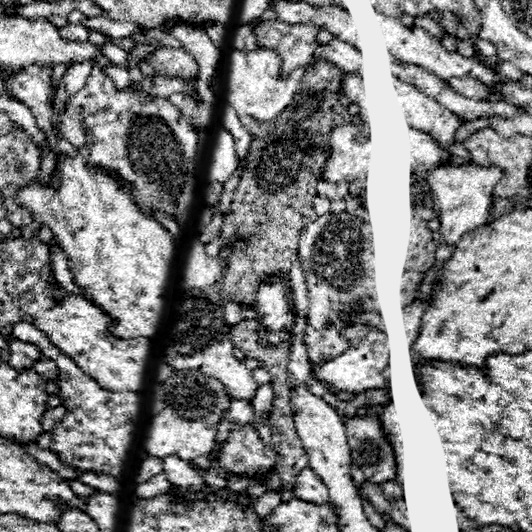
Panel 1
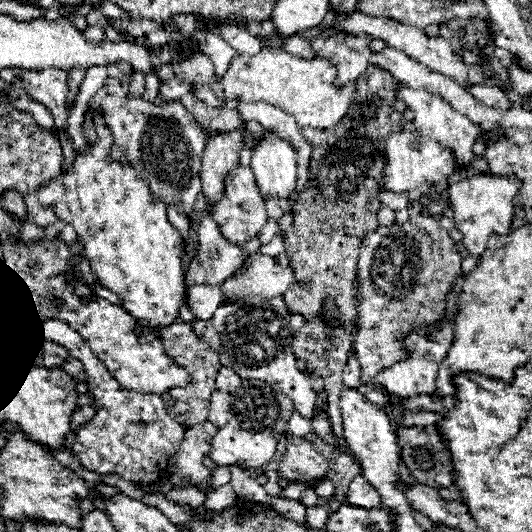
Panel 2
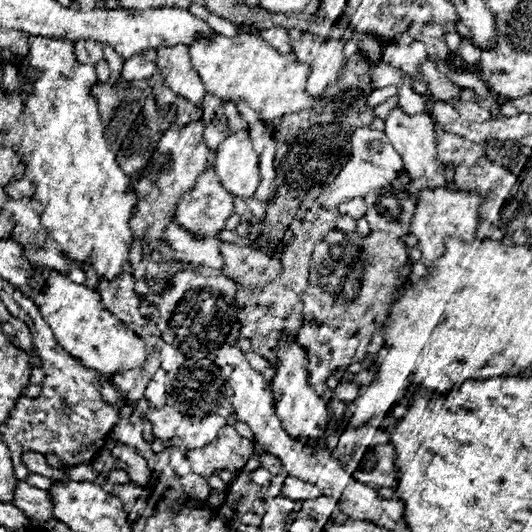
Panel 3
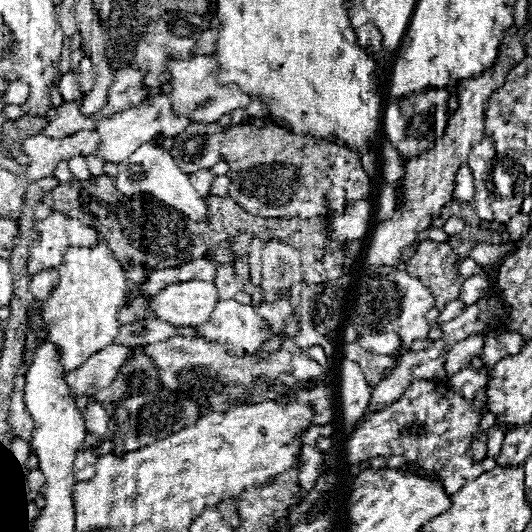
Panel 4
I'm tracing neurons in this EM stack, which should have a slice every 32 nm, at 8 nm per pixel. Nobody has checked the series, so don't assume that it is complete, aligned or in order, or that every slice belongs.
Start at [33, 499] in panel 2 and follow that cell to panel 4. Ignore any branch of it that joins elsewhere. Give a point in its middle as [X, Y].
[491, 511]

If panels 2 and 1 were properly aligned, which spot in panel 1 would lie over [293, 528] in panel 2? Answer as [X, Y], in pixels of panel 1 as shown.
[238, 519]

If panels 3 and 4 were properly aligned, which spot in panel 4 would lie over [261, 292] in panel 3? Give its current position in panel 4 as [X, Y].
[304, 260]

